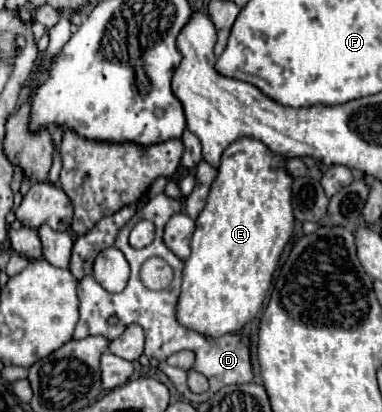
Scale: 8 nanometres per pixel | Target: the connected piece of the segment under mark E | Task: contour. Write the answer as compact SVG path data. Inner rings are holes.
M243 137L225 149L207 205L195 221L197 227L191 239L191 255L183 263L183 285L175 311L177 321L185 329L217 339L227 333L239 333L243 325L259 313L281 251L293 235L291 183L293 177L285 173L285 159L271 153L261 141Z

